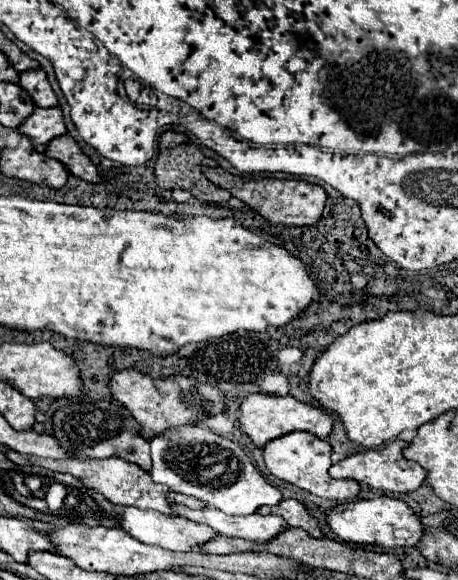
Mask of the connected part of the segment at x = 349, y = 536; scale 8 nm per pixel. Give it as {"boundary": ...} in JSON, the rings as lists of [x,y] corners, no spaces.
{"boundary":[[[389,496],[337,504],[327,514],[327,524],[331,532],[347,544],[375,544],[381,548],[397,548],[397,546],[415,546],[421,538],[421,522],[415,516],[415,512],[403,500]]]}

